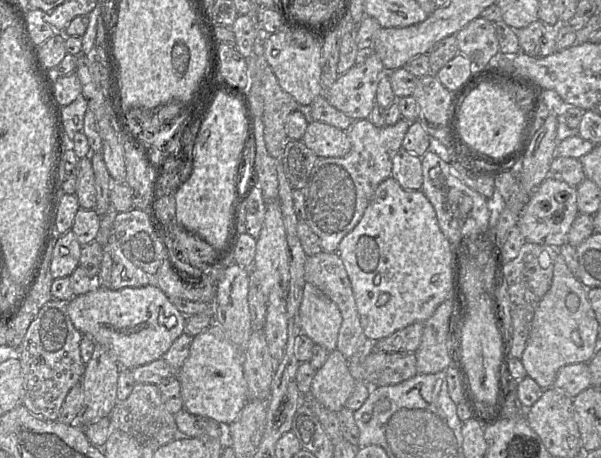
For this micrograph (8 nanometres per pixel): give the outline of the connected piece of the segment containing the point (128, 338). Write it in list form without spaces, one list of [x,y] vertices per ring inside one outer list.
[[[153,282],[143,287],[126,287],[111,290],[95,285],[87,293],[74,296],[67,302],[67,313],[74,327],[84,336],[90,336],[96,344],[109,348],[121,368],[133,369],[159,360],[172,343],[184,333],[186,316],[171,302],[169,297]]]

